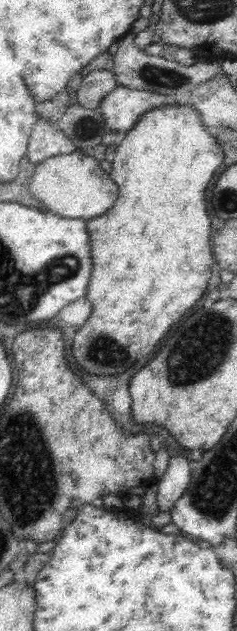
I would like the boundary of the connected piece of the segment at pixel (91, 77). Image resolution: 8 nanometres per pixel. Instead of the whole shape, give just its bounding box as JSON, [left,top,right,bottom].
[73,69,117,109]

